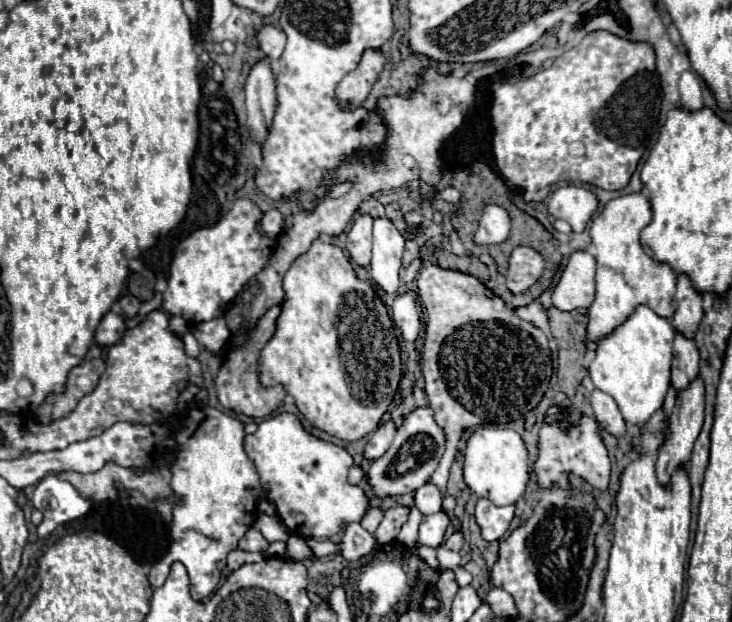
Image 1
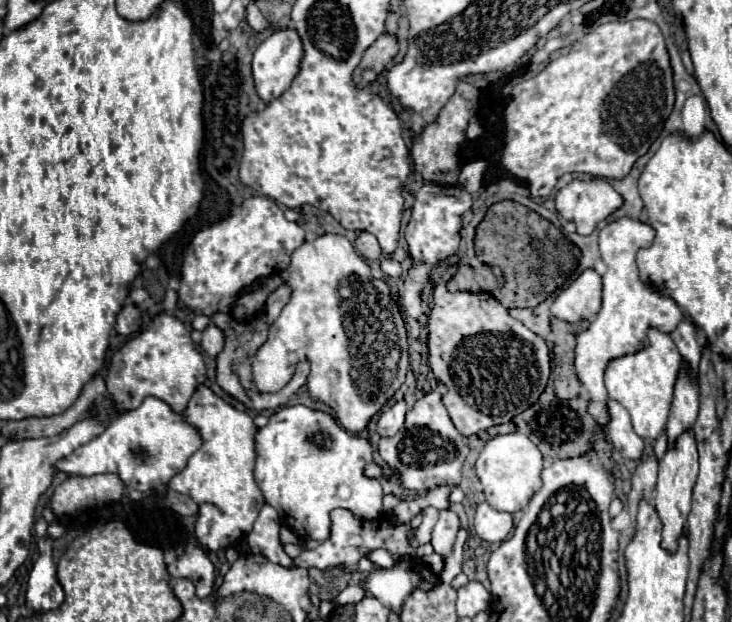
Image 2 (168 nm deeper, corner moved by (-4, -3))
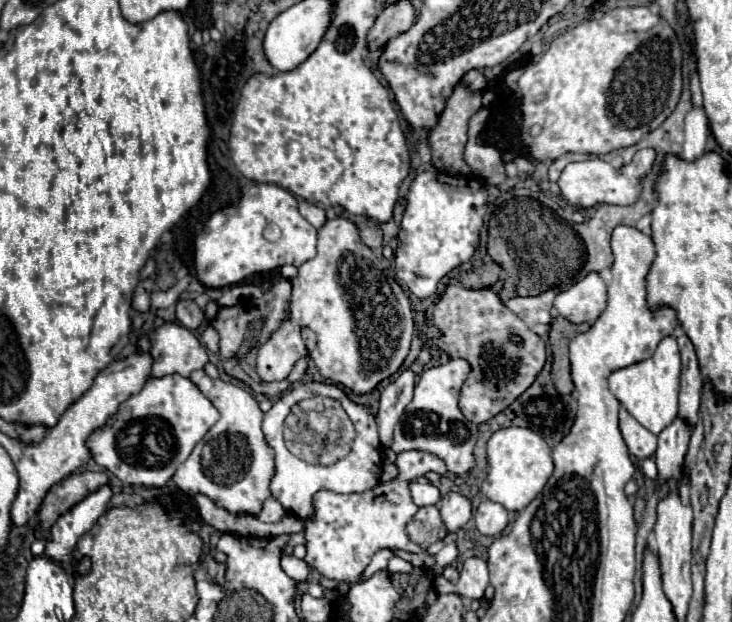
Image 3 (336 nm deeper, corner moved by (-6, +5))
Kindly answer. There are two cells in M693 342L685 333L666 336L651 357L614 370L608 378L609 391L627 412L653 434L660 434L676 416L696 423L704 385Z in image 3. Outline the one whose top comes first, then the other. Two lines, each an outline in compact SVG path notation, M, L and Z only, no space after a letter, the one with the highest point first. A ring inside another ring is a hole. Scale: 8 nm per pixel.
M685 333L676 336L680 350L682 371L680 375L680 391L678 395L678 416L685 416L690 423L696 423L701 405L704 379L693 342Z
M675 335L659 342L651 357L614 370L608 378L609 391L627 412L653 434L660 434L678 416L678 395L682 363Z

